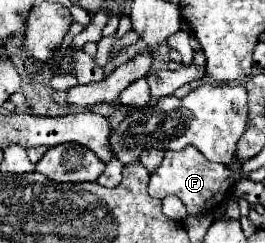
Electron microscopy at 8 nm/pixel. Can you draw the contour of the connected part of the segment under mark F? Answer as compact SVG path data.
M187 146L183 148L183 152L173 152L173 150L165 152L159 168L151 174L149 196L163 200L165 196L173 194L187 206L187 212L191 216L199 216L207 214L217 204L223 204L225 198L229 198L231 194L231 186L233 186L233 172L229 168L205 160L205 156L197 152L197 148Z

